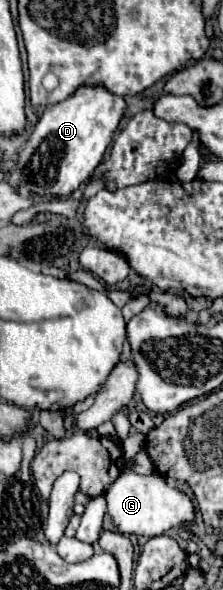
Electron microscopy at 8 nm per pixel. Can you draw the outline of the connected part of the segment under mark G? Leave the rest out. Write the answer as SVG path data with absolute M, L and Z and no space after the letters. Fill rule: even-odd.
M122 472L108 488L106 500L108 500L108 514L112 516L116 530L124 534L138 534L152 538L168 532L172 526L178 528L182 524L194 522L194 502L184 492L170 486L158 474L140 476L136 472Z

